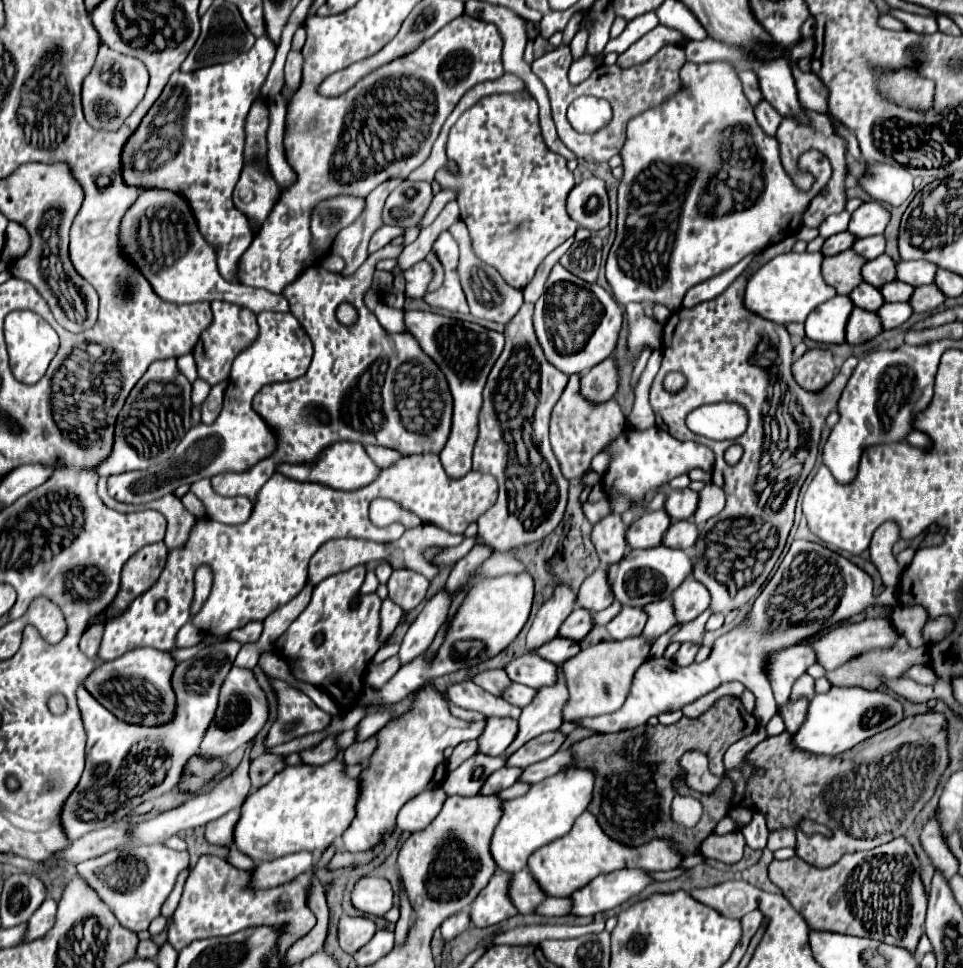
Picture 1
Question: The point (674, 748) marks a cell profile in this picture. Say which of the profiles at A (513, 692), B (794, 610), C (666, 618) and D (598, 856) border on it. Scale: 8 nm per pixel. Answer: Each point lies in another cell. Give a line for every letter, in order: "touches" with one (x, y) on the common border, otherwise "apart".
A: apart
B: touches (621, 730)
C: apart
D: touches (628, 845)

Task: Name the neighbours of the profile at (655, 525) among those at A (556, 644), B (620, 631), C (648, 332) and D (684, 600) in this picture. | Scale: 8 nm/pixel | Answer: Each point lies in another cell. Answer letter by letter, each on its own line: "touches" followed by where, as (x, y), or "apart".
A: apart
B: apart
C: apart
D: apart

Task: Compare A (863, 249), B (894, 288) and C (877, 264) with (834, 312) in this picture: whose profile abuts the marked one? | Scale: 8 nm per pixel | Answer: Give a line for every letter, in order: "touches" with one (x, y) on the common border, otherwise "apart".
A: apart
B: apart
C: apart

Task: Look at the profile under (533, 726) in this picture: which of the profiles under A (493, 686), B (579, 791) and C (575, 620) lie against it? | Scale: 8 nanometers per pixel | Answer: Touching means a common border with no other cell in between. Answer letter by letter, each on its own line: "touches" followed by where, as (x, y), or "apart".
A: apart
B: apart
C: apart

